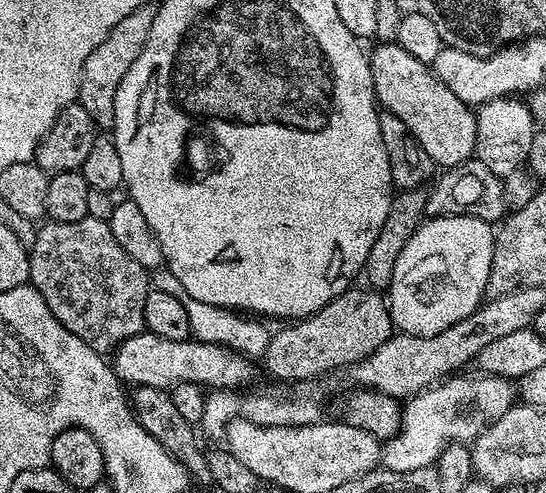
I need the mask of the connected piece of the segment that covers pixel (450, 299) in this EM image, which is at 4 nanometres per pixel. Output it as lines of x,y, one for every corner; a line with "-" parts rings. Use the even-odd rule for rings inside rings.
470,215
428,217
394,263
392,284
386,290
393,326
401,333
429,337
466,319
485,300
490,259
494,259
494,229
489,222

